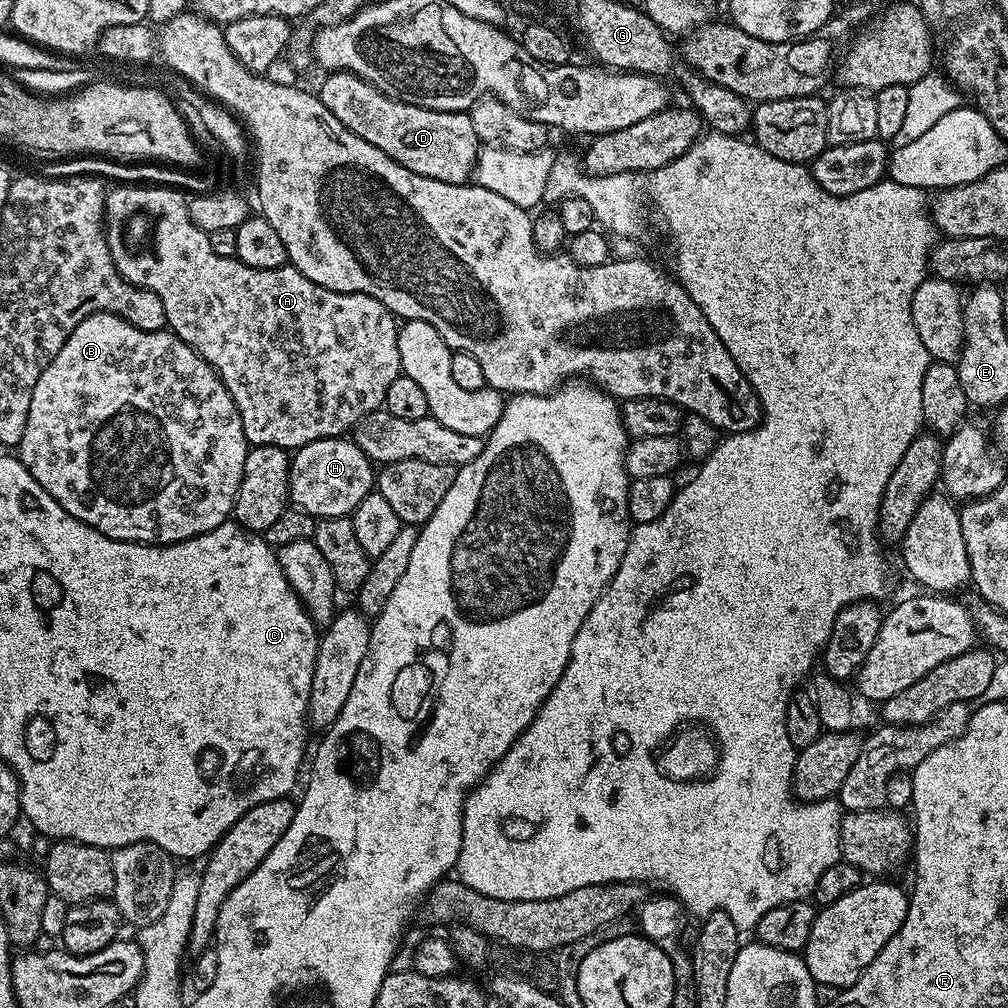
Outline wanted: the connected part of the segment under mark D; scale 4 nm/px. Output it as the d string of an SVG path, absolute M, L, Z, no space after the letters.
M332 70L320 84L318 95L326 110L349 128L358 138L378 146L406 170L434 178L438 182L467 184L476 167L482 141L474 134L474 122L468 112L439 112L395 100L378 90L370 82L358 78L353 72Z

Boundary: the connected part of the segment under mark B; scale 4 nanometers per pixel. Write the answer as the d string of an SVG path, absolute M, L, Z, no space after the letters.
M95 312L90 318L74 326L62 350L58 350L58 354L54 354L46 370L42 370L34 386L34 394L30 398L30 414L26 418L26 430L18 445L18 458L38 482L38 486L42 486L42 490L46 490L46 494L50 494L50 498L57 500L74 518L86 522L86 526L106 534L106 538L111 540L159 546L177 544L179 540L189 540L206 534L232 516L232 507L236 504L238 486L242 482L249 447L246 434L242 430L238 406L234 406L230 390L226 390L220 375L195 350L186 346L182 338L178 338L170 330L138 330L138 326L126 322L112 312Z

